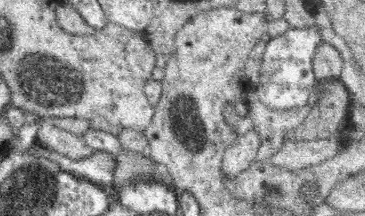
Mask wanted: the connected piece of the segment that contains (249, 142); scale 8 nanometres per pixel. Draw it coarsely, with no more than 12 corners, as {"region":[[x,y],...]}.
{"region":[[251,129],[225,149],[222,172],[235,177],[256,159],[261,140]]}

